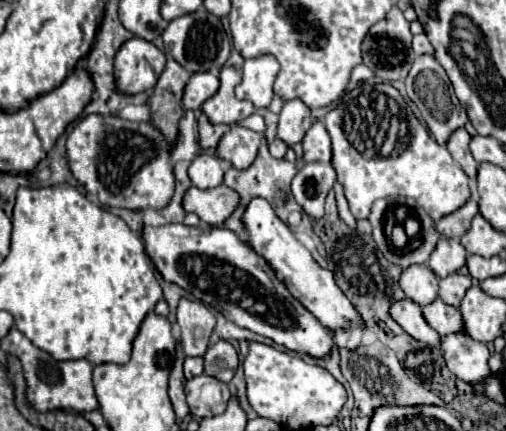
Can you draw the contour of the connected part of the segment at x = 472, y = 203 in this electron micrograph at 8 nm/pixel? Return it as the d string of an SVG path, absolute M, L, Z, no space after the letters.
M476 196L470 198L460 210L440 218L436 222L436 230L440 232L440 236L444 238L460 238L460 234L464 234L472 222L472 218L478 214L478 202Z

